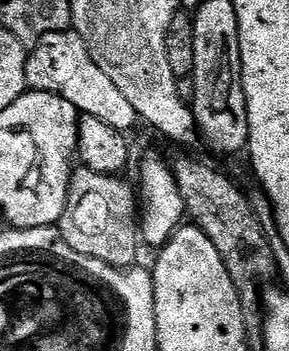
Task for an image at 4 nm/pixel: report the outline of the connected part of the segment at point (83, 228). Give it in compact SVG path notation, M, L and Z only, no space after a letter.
M84 166L70 175L69 193L59 221L61 237L79 254L99 258L113 268L131 268L138 263L139 196L120 175L108 176Z

